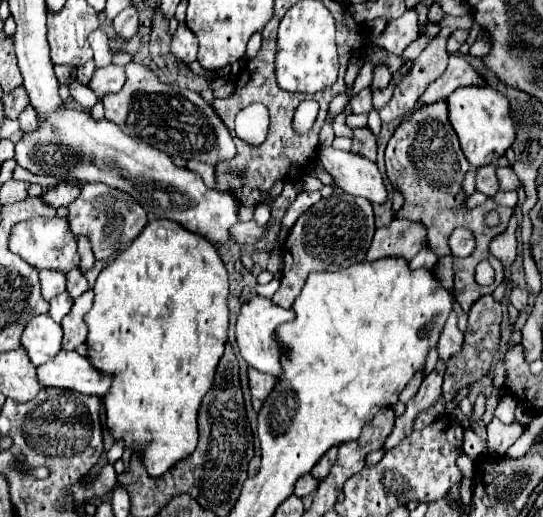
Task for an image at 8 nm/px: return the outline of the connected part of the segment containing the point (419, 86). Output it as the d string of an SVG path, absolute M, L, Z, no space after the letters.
M444 16L444 20L440 22L440 28L442 28L440 36L434 38L434 40L432 40L424 50L422 50L422 54L414 60L414 68L412 68L412 72L410 72L410 74L408 74L408 76L398 84L398 88L394 90L394 96L392 96L390 104L384 106L384 108L378 112L380 118L382 118L382 122L392 122L392 120L402 118L402 116L406 116L408 112L414 110L416 100L424 94L426 86L432 84L438 76L442 76L442 72L444 72L446 66L448 66L448 52L446 52L446 42L448 42L448 38L452 36L454 30L460 30L460 28L470 30L470 26L472 26L470 16L462 16L462 18L456 18L456 16Z

